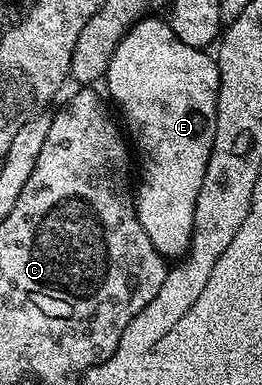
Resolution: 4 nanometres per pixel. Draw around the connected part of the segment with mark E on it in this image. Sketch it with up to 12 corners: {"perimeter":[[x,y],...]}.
{"perimeter":[[148,16],[105,85],[136,134],[136,216],[191,249],[219,64]]}

